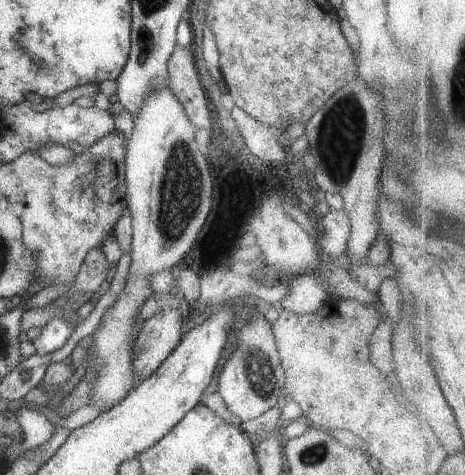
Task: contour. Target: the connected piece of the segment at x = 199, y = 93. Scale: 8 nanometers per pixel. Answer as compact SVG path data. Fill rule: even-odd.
M175 44L173 52L166 63L169 90L183 104L185 114L195 129L211 131L211 114L204 89L194 66L190 51Z

